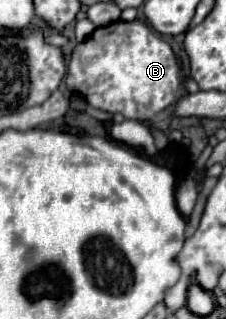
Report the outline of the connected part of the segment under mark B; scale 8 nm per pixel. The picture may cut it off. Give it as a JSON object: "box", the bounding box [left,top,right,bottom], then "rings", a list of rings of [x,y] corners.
{"box":[67,21,181,119],"rings":[[[117,21],[99,27],[91,37],[73,49],[67,87],[79,93],[89,105],[109,113],[121,113],[125,119],[153,119],[177,101],[181,87],[179,67],[169,43],[143,21]]]}

